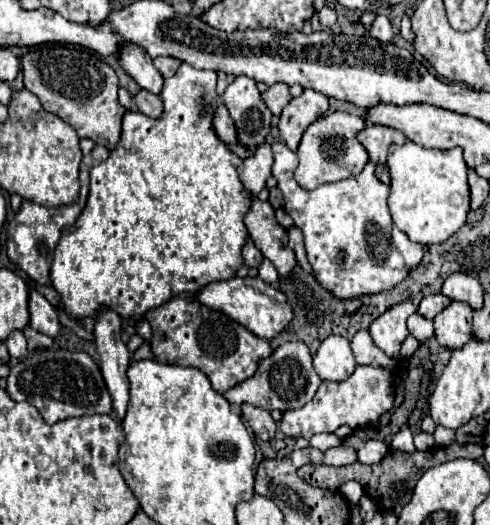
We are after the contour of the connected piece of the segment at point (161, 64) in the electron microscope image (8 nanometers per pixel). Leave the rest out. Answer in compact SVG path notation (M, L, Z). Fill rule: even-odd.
M159 56L159 58L153 60L153 64L155 64L155 68L161 72L163 78L169 78L169 76L173 76L173 72L177 72L181 60L171 58L171 56Z

